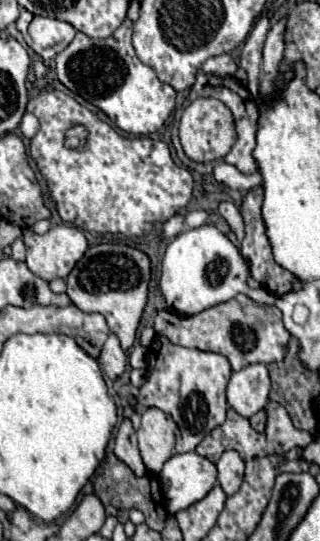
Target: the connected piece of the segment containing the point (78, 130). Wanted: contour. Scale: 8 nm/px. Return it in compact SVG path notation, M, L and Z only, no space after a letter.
M75 126L67 132L67 146L79 146L85 142L85 128L83 126Z

